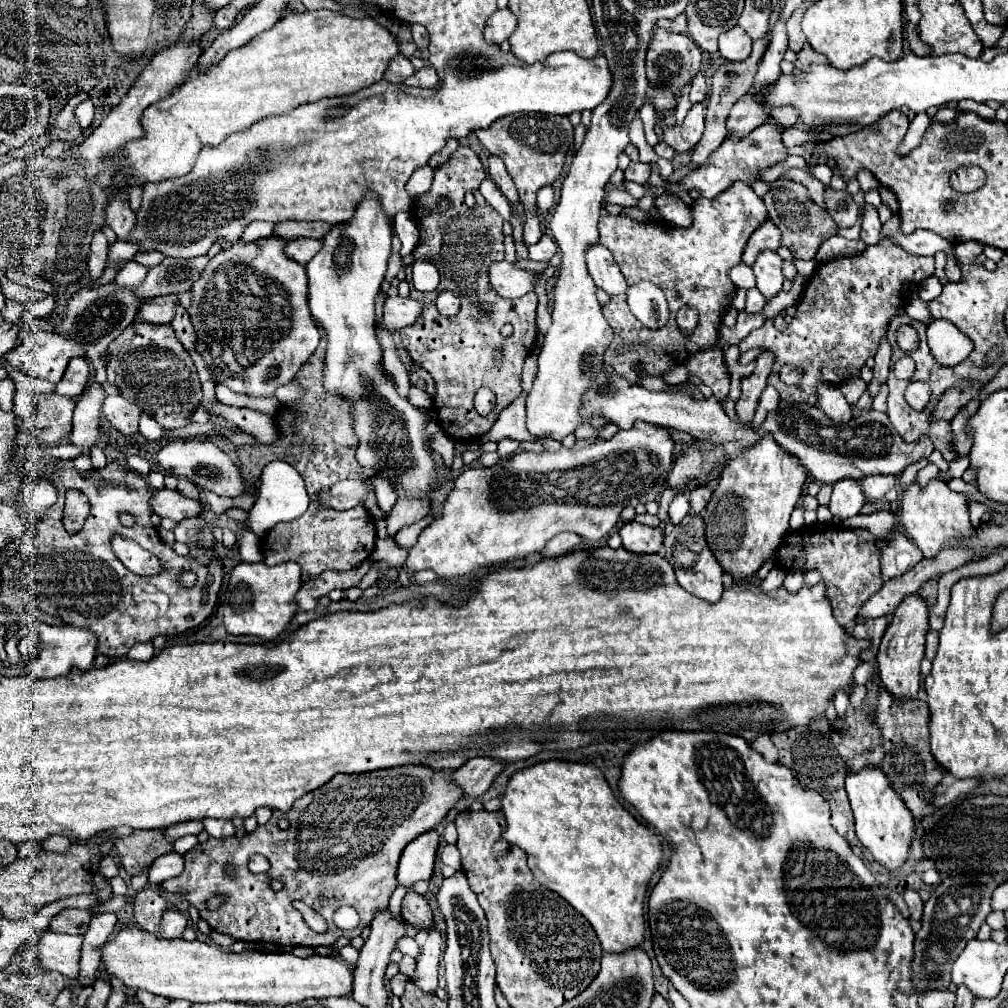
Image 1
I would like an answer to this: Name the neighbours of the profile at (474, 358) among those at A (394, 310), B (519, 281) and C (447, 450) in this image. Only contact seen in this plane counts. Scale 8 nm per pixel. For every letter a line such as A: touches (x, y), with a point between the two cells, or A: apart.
A: touches (418, 316)
B: touches (492, 287)
C: touches (448, 435)

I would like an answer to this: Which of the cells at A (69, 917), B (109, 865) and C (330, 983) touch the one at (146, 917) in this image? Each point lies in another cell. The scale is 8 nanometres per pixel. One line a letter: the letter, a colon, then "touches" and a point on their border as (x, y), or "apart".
A: apart
B: apart
C: touches (144, 929)

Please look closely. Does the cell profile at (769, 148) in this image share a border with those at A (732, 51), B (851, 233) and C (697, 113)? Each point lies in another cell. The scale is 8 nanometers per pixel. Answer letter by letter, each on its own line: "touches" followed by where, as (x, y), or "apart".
A: apart
B: apart
C: apart

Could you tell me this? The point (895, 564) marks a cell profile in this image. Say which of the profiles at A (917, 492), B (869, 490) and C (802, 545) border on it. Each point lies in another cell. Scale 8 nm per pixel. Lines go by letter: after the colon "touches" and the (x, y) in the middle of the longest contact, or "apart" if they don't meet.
A: touches (912, 541)
B: apart
C: touches (879, 560)

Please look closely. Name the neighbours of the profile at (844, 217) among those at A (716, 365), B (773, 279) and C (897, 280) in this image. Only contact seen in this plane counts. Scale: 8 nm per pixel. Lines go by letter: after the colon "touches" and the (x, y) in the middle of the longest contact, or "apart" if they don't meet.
A: apart
B: apart
C: apart

